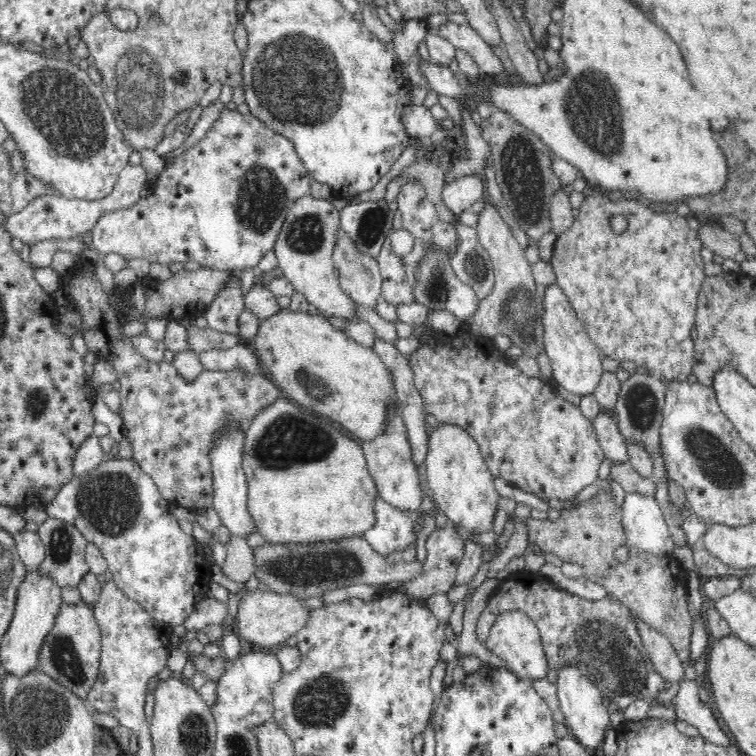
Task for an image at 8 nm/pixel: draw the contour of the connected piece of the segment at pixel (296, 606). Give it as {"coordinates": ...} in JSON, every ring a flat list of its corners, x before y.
{"coordinates":[[260,587,252,592,243,593,239,601,237,622,233,630,246,642,258,644,263,648,282,645,306,625,310,611,301,603,300,599,292,595,278,594]]}

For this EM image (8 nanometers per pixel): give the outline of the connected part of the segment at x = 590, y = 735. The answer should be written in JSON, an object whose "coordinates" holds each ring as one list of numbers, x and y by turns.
{"coordinates":[[562,664,556,666,558,679,555,684,558,701,564,713,566,724,572,730,572,735,580,744,589,749,597,749,603,744,604,731,608,729,609,715,606,706,602,705,603,696,600,689,577,667,577,665]]}

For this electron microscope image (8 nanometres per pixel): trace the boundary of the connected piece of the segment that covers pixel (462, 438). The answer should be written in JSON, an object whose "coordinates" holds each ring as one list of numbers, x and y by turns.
{"coordinates":[[446,422,430,428,422,470,421,473,426,476,424,488,432,497,435,508,447,516,448,522,454,523,460,530,476,531,478,534,492,530,500,496,478,443,465,428]]}

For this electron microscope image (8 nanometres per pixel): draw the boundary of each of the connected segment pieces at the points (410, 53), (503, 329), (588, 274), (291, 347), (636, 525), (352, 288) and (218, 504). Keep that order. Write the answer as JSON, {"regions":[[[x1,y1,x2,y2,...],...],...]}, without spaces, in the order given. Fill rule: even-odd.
{"regions":[[[406,19,401,31,392,32,394,38,394,51,401,66,408,65,416,54,417,46,425,40,425,36,431,29,426,19]],[[485,203,484,210,478,216,477,236,490,255,495,274,495,287,490,296,479,301,478,310,466,319,470,332,490,339,495,336,508,336,510,348,518,348,522,356,537,357,544,351,545,332,542,324,545,323,545,312,543,299,538,296,538,288,535,287,532,277,531,265,524,255,525,249,514,238,510,226,504,222,496,206]],[[597,190,590,197,586,197,579,207,578,218,573,220,571,228,566,232,562,232,552,244,554,247,550,262,554,267,556,282,564,295,567,302,570,303,575,315,583,322,583,327,588,336,593,339,594,344,601,350,602,354,608,354,614,360,636,360,636,364,644,364,644,368,648,368,648,372,657,376,664,376,670,381,686,381,686,378,693,372,694,352,696,351,695,341,692,340,690,332,696,326,695,316,697,313,697,300,702,286,702,280,706,276,704,274,704,261,700,256,702,244,698,238,698,232,689,228,687,217,682,218,676,211,666,213,662,211,660,214,644,203,642,198,636,199,634,195,624,196,620,199,612,200,603,191],[613,216,625,216,628,219,628,228,622,234,616,234,610,228,610,219]],[[278,308,269,317,259,319,252,344,257,359,262,362,264,370,268,370,269,378,280,389,282,398,316,416,332,420,334,427,342,428,359,442,370,440,382,430,387,398,394,397,396,392,392,375,371,347,356,343,340,329,335,329,326,316]],[[637,492,626,493,620,514,628,545,660,558,672,553,674,541,670,538,664,515,654,497]],[[338,232,333,259,339,275,339,288,356,304,374,308,381,300,382,277,377,258,358,252,349,237]],[[245,429,228,430,220,436,220,442,213,447,213,506,218,513,219,519,228,528,231,534,246,539,250,534,257,532,257,524,254,523,253,516,246,506,248,502,248,483,245,471,243,470,243,440,245,439]]]}

